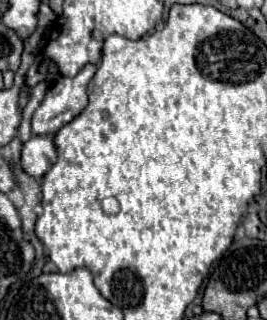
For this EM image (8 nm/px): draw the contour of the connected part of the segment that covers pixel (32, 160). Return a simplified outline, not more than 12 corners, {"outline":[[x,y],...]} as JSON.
{"outline":[[53,135],[23,143],[21,167],[41,179],[55,161]]}

